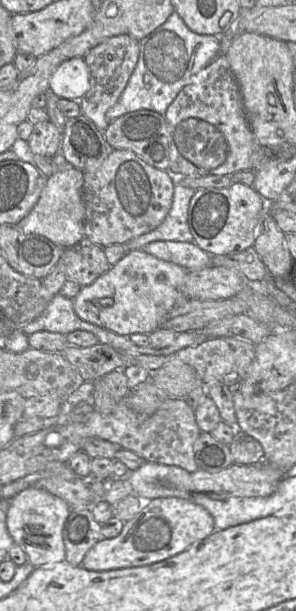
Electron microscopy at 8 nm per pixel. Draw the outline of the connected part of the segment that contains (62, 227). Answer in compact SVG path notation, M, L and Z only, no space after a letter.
M70 168L59 170L50 176L36 205L16 226L26 234L44 236L61 248L68 248L80 242L85 238L85 206L82 198L84 173Z

